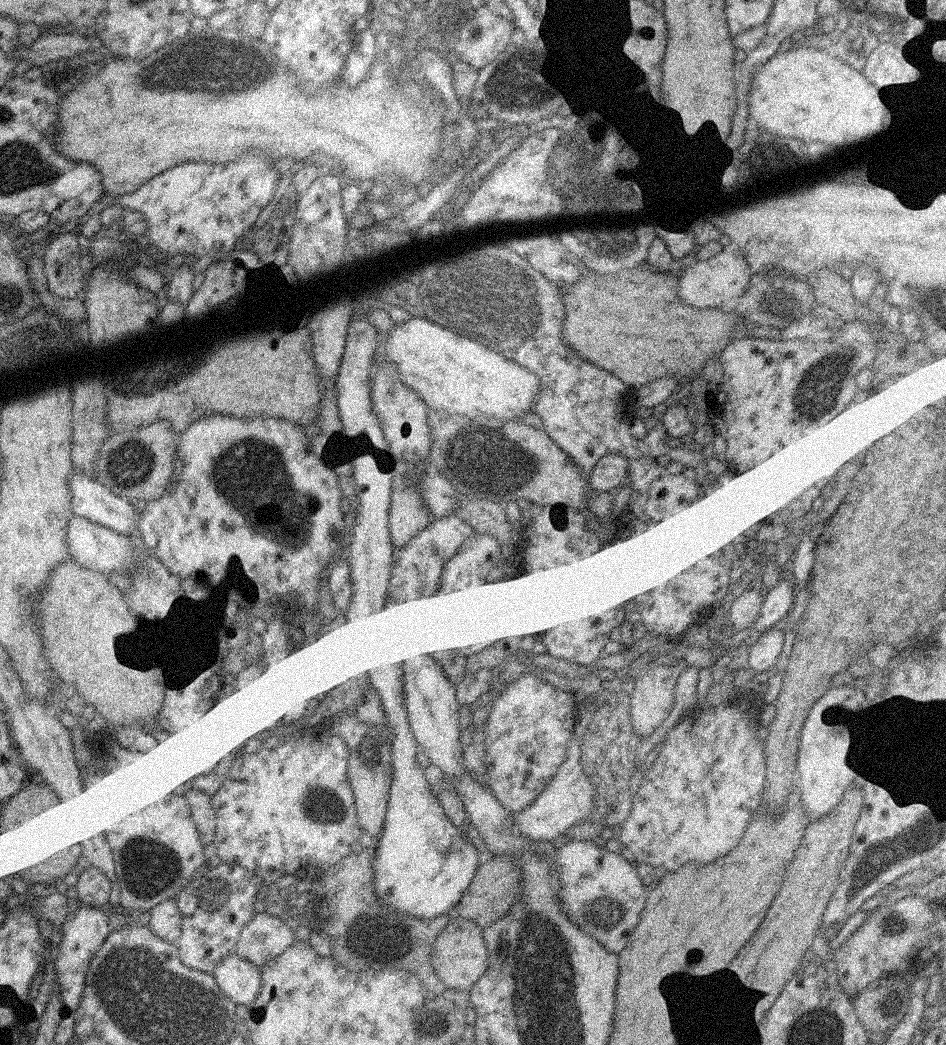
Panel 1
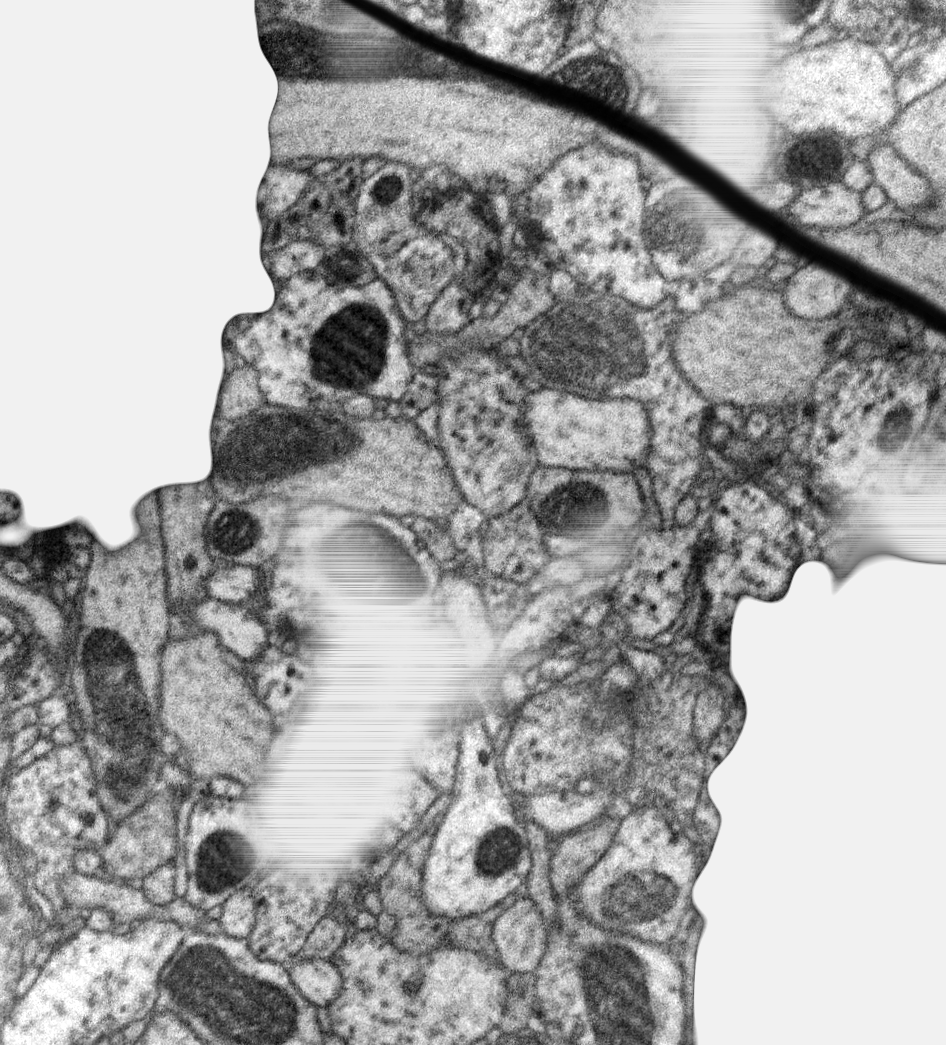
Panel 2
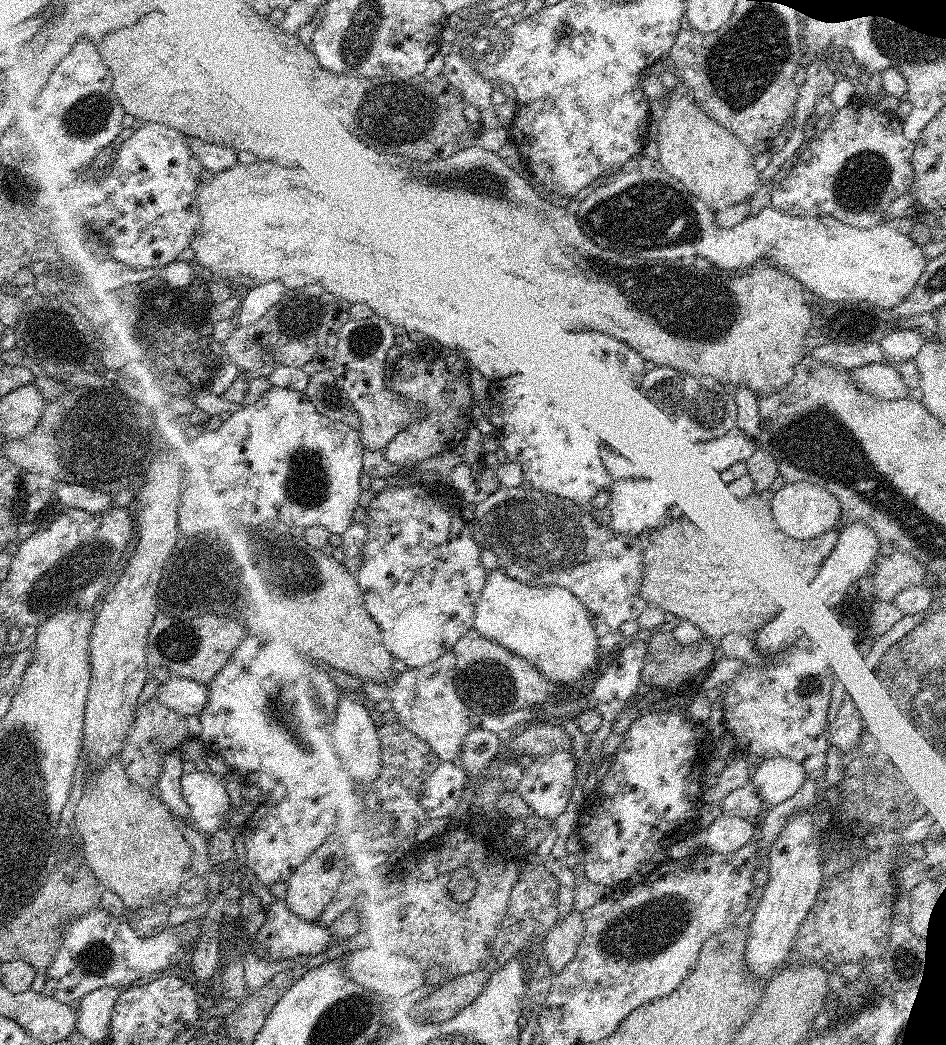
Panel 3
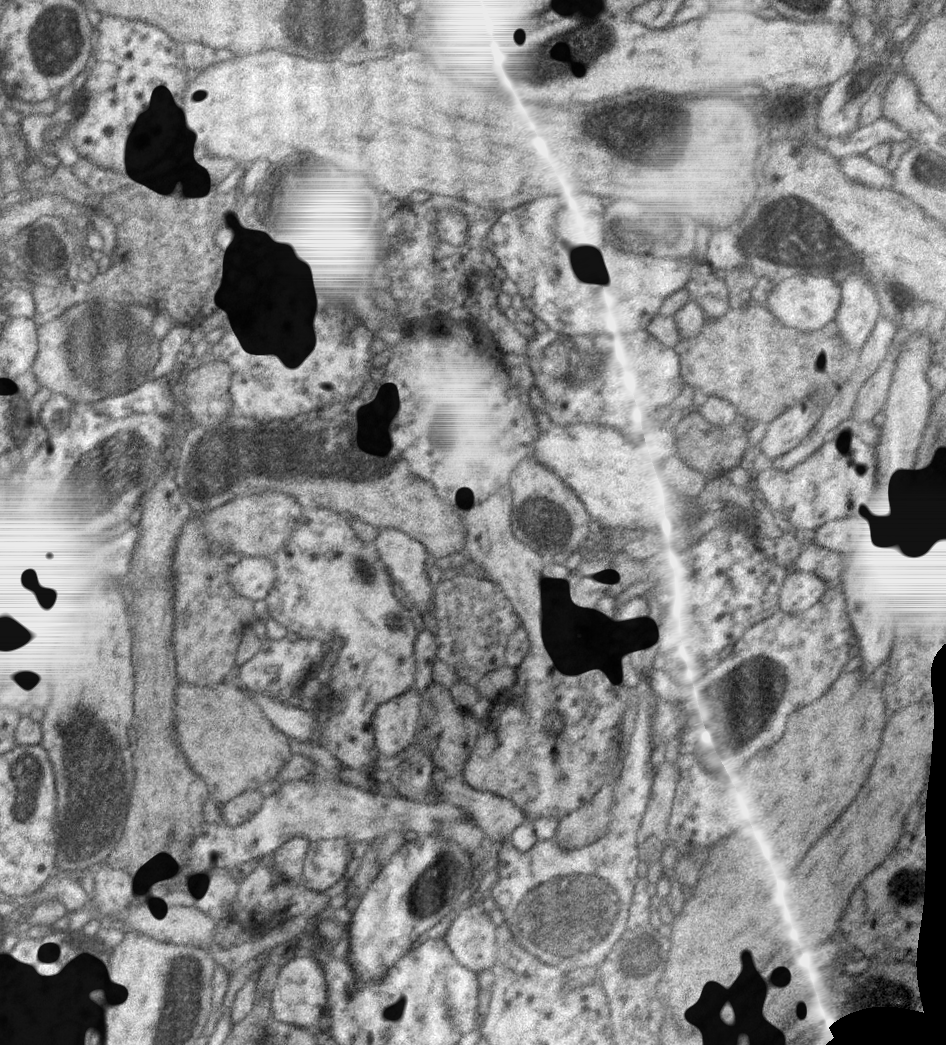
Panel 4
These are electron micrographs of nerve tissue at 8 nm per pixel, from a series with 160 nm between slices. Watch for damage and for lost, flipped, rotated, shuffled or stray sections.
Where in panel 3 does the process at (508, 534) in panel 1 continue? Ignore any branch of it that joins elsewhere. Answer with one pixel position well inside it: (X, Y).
(538, 739)

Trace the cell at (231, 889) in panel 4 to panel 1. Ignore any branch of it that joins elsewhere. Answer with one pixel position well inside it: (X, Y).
(165, 922)

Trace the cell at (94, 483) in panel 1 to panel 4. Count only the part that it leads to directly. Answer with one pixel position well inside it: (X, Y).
(254, 578)

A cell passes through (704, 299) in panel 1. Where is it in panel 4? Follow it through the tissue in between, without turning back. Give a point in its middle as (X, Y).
(807, 303)

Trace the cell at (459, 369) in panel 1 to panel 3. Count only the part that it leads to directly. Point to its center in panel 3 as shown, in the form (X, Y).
(547, 626)

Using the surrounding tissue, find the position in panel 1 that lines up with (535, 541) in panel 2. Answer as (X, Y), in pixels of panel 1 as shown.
(444, 495)

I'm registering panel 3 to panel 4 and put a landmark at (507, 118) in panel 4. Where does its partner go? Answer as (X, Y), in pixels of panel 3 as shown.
(564, 246)

